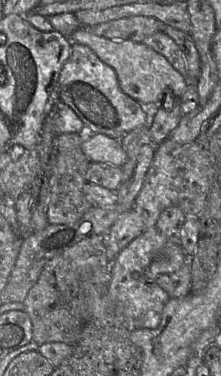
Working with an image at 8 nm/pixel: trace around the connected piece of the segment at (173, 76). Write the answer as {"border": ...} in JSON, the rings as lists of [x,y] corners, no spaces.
{"border":[[[80,25],[67,37],[72,42],[87,45],[104,63],[116,71],[121,89],[149,110],[150,122],[157,109],[162,107],[162,98],[166,92],[172,92],[180,99],[189,83],[196,83],[196,81],[189,81],[163,55],[143,42],[113,40],[98,36],[84,25]]]}

